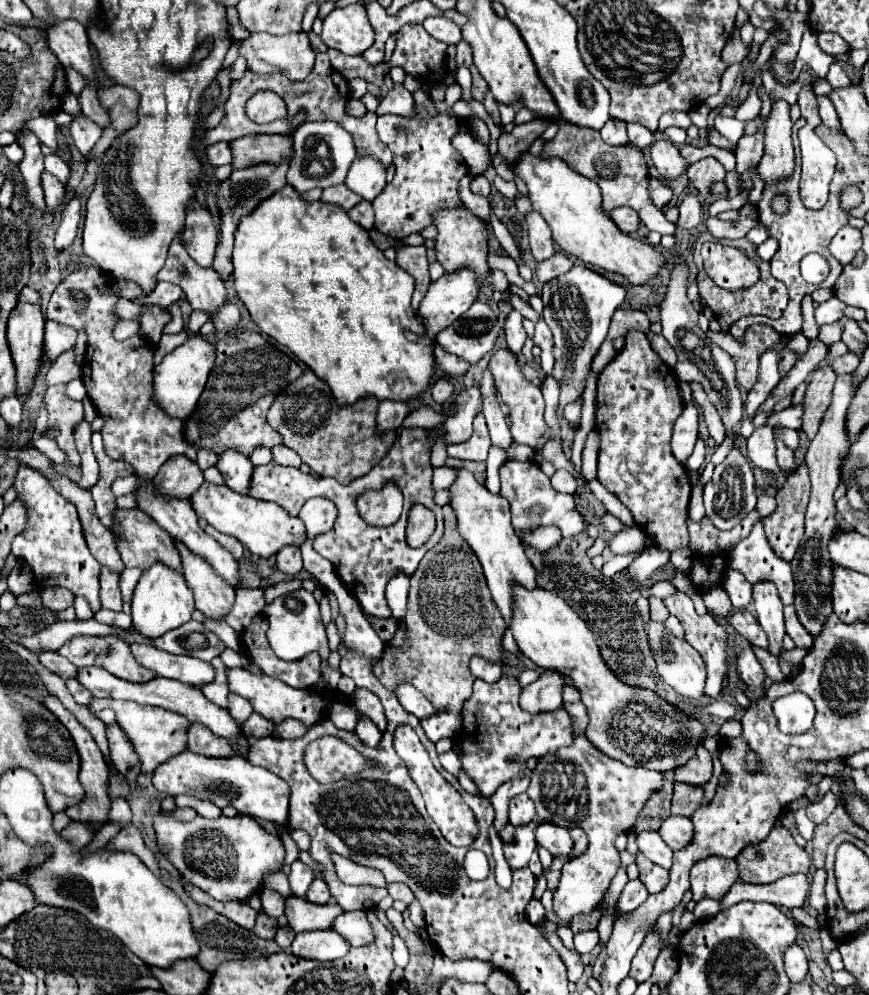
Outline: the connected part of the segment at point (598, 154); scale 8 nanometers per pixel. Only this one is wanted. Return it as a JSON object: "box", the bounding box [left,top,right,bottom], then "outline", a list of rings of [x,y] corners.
{"box":[541,122,676,235],"outline":[[[565,122],[565,124],[559,126],[557,136],[545,144],[541,156],[543,158],[559,156],[573,170],[577,170],[579,174],[595,180],[599,184],[599,188],[601,188],[603,208],[607,212],[613,210],[613,208],[619,208],[619,206],[629,206],[629,208],[637,210],[641,222],[649,230],[655,230],[661,235],[675,235],[676,225],[672,222],[667,222],[663,212],[653,204],[653,200],[649,196],[649,168],[645,164],[645,156],[643,156],[641,148],[635,148],[633,144],[609,146],[607,142],[601,140],[601,134],[597,130]]]}

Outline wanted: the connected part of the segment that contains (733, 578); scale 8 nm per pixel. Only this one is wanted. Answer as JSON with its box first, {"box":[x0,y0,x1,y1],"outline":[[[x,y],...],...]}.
{"box":[727,570,751,610],"outline":[[[733,570],[727,572],[727,594],[733,602],[733,608],[735,610],[745,610],[751,602],[751,584],[745,580],[745,576],[739,572],[739,570]]]}

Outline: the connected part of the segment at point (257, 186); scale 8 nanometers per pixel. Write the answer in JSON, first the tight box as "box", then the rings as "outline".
{"box":[213,162,289,280],"outline":[[[279,162],[279,164],[257,164],[251,166],[247,170],[233,170],[233,174],[219,184],[217,190],[217,206],[221,210],[221,242],[217,246],[217,256],[213,262],[213,268],[223,276],[223,280],[227,280],[227,276],[231,274],[233,266],[231,266],[231,250],[233,250],[233,234],[237,230],[239,218],[245,216],[247,212],[251,212],[251,208],[255,208],[255,204],[259,204],[261,200],[265,200],[267,196],[275,194],[279,188],[283,188],[285,182],[285,174],[287,174],[289,164],[287,162]]]}

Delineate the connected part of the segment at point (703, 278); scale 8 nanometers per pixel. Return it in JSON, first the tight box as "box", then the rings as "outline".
{"box":[693,232,787,332],"outline":[[[705,232],[705,234],[701,234],[701,236],[699,236],[697,244],[695,243],[694,245],[693,258],[698,270],[696,280],[697,286],[699,286],[699,294],[701,294],[701,296],[707,300],[707,304],[711,306],[711,310],[713,310],[713,314],[717,316],[717,320],[719,320],[721,328],[727,332],[727,330],[729,330],[729,326],[731,326],[737,318],[743,318],[743,316],[747,316],[747,314],[763,314],[763,316],[769,316],[769,318],[779,318],[779,316],[783,314],[785,306],[787,306],[787,288],[785,288],[779,280],[775,280],[775,278],[771,276],[769,262],[761,260],[756,255],[757,246],[755,246],[755,244],[751,244],[747,238],[736,240],[717,240],[717,242],[721,242],[721,244],[728,244],[729,246],[733,246],[733,248],[743,250],[746,256],[759,267],[759,280],[757,280],[753,286],[743,288],[743,290],[725,290],[723,288],[719,288],[717,284],[713,284],[713,280],[709,278],[703,268],[700,250],[701,244],[703,244],[703,242],[707,242],[707,240],[711,240],[711,242],[713,242],[715,238],[713,238],[711,234],[707,234],[707,232]]]}

